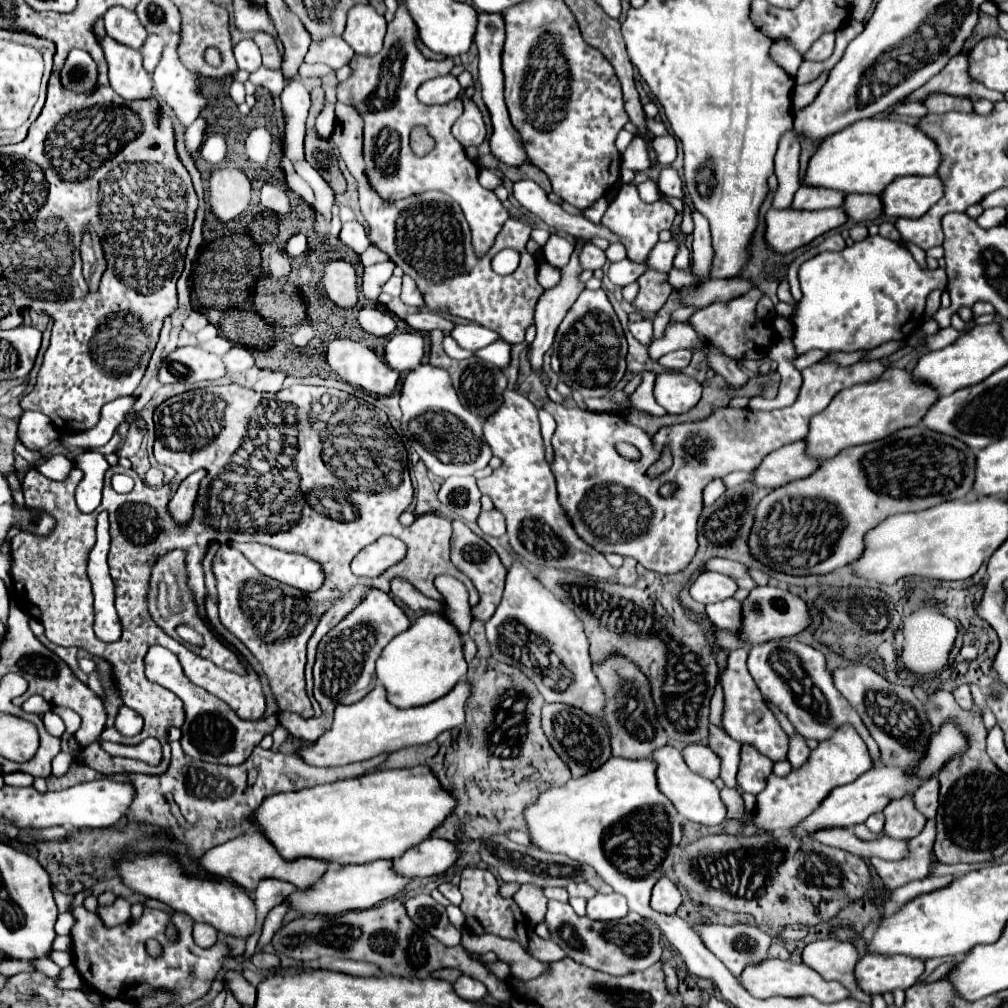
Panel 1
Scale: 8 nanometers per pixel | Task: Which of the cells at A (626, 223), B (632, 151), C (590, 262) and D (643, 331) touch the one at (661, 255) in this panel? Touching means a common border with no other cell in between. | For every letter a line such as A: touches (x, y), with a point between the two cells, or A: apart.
A: touches (649, 251)
B: apart
C: apart
D: apart

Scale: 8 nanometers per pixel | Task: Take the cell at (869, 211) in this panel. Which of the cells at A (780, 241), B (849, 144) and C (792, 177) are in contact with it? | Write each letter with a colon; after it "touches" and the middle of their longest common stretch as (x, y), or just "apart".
A: touches (845, 214)
B: touches (862, 194)
C: apart

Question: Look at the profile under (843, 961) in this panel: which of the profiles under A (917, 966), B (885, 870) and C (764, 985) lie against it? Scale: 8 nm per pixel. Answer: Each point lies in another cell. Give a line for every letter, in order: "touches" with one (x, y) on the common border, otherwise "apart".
A: touches (856, 984)
B: apart
C: touches (827, 979)

